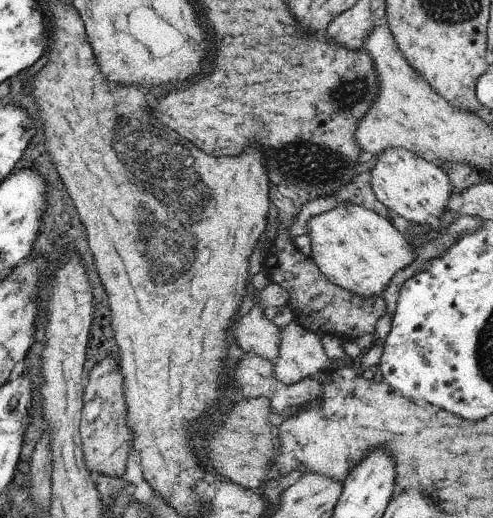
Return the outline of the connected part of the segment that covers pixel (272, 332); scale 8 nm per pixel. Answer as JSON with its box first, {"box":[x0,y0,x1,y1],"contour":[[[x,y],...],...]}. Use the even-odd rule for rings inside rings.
{"box":[231,305,282,360],"contour":[[[259,305],[245,316],[238,316],[232,327],[231,337],[235,337],[245,353],[274,360],[279,355],[282,329],[265,318]]]}

